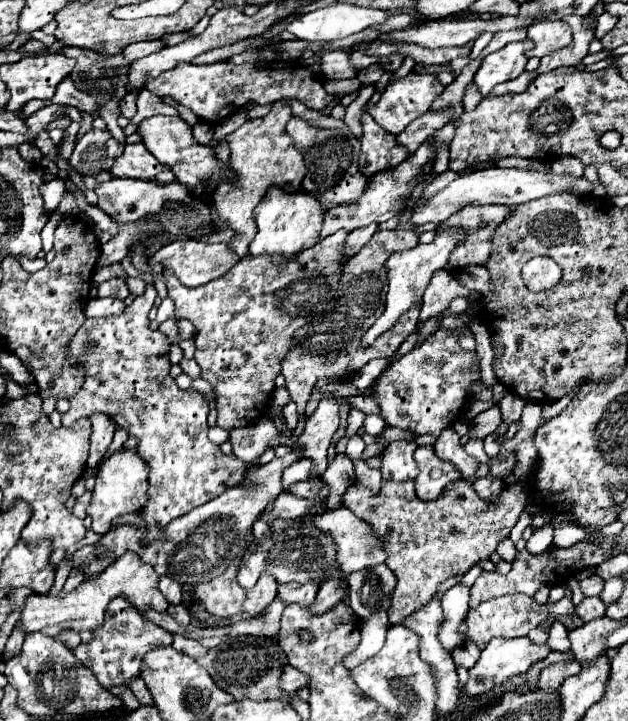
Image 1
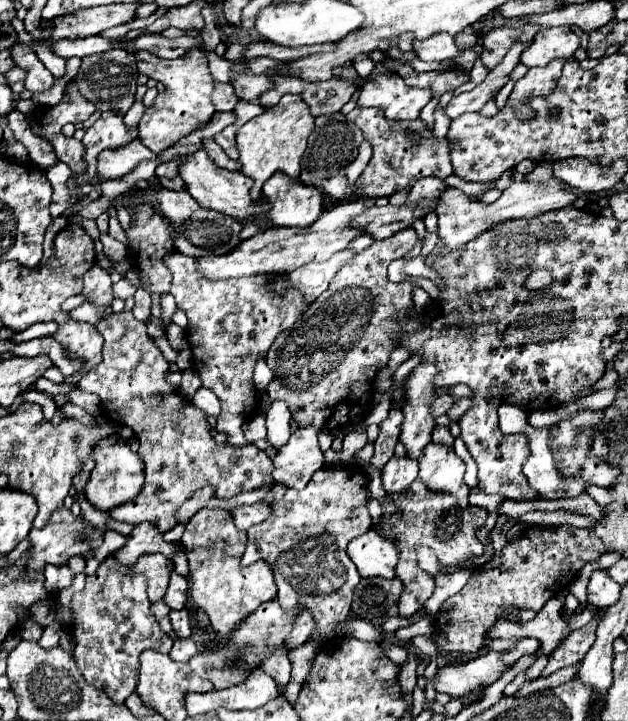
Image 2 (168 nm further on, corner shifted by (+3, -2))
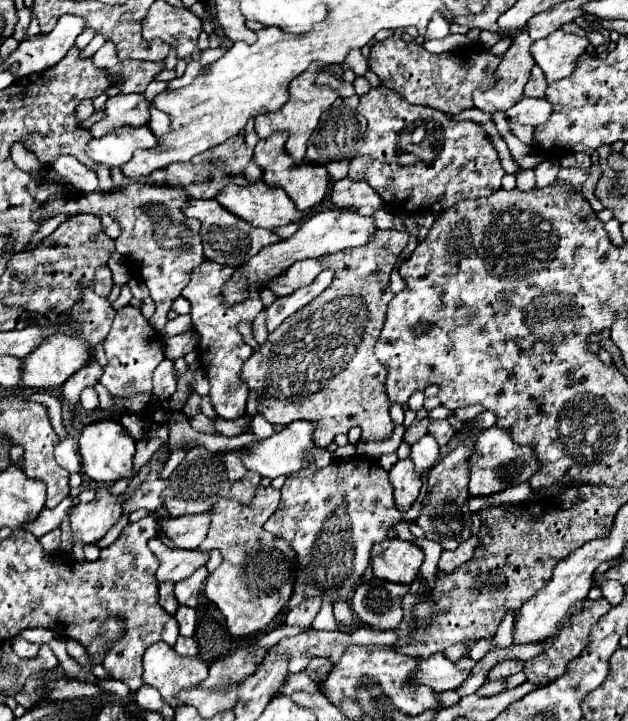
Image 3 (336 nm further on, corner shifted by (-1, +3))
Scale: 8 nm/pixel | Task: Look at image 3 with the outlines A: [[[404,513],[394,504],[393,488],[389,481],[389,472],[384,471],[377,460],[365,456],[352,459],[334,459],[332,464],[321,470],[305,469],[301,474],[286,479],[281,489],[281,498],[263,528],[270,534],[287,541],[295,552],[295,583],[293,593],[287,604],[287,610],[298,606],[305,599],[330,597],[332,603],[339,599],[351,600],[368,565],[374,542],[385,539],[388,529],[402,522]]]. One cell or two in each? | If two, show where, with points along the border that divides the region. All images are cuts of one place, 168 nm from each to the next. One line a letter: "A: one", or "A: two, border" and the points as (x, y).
A: one

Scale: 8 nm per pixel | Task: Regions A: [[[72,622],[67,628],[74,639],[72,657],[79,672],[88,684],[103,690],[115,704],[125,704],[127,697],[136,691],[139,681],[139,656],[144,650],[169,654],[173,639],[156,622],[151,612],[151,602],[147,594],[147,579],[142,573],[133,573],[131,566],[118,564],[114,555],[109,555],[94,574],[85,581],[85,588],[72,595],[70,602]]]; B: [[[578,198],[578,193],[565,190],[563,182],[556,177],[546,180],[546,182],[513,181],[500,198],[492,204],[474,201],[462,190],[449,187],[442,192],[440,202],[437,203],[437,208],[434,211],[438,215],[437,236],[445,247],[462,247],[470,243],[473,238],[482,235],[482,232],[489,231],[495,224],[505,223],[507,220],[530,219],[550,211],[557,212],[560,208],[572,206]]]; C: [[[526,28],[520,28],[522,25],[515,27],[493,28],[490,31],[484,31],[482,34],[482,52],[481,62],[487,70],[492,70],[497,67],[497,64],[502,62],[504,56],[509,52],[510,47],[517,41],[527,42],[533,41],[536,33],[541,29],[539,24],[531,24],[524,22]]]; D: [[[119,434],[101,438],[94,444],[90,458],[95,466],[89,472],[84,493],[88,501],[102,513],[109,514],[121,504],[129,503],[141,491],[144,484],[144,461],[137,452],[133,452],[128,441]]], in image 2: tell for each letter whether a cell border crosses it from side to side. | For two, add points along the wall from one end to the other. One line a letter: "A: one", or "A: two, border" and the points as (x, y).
A: one
B: one
C: one
D: one

